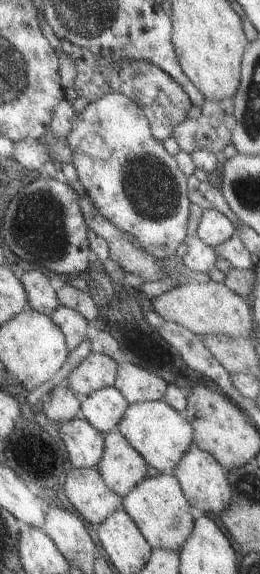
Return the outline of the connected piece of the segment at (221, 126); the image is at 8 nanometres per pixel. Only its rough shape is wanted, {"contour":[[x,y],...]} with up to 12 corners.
{"contour":[[233,98],[205,99],[171,137],[180,151],[231,144]]}

